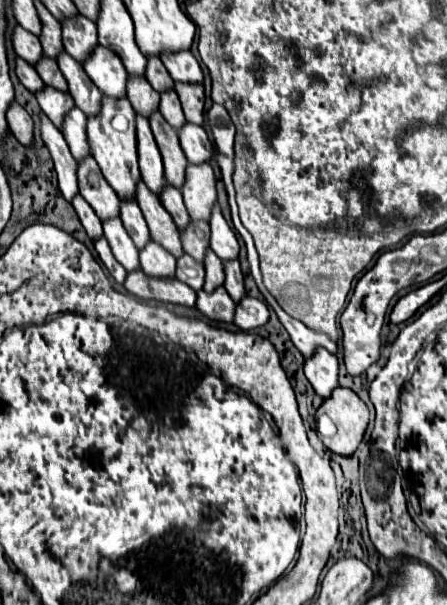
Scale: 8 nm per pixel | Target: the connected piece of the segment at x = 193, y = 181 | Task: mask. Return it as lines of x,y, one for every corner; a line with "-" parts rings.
208,163
188,165
186,183
180,189
184,195
184,203
194,221
210,221
212,209
218,203
216,195
216,177

